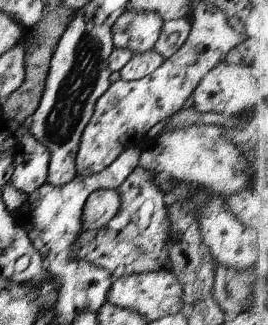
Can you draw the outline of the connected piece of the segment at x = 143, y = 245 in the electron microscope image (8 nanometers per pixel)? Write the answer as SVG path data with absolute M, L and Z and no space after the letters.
M137 166L115 190L120 197L118 213L96 230L82 230L78 241L74 241L70 257L84 259L96 267L102 267L110 273L112 280L132 273L171 270L166 241L168 241L168 213L165 196L152 183L152 175Z

